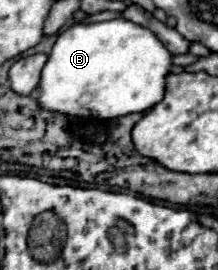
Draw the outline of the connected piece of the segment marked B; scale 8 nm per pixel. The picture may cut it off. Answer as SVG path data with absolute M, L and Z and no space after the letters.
M118 18L96 24L68 26L52 46L36 100L42 110L114 120L132 112L146 112L164 98L164 78L172 66L172 54L146 28Z

